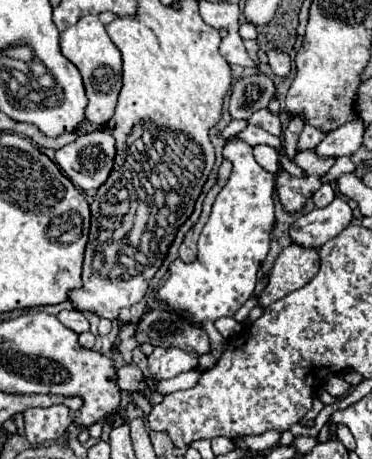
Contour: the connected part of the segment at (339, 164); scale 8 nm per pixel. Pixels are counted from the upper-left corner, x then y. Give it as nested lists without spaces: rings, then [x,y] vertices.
[[[341,156],[341,158],[337,158],[337,162],[333,164],[333,168],[323,176],[323,180],[331,182],[331,180],[335,180],[335,178],[339,178],[341,174],[347,174],[347,172],[355,172],[355,164],[351,162],[349,156]]]

